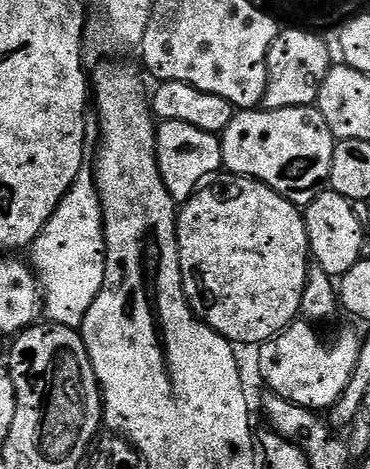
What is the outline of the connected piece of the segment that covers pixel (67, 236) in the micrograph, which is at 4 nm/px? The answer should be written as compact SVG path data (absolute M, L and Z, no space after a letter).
M84 169L79 173L60 205L56 205L52 217L48 217L44 229L34 238L28 254L29 266L40 288L45 318L65 327L81 328L88 309L92 309L92 301L96 301L104 285L106 272L102 202L93 170Z

